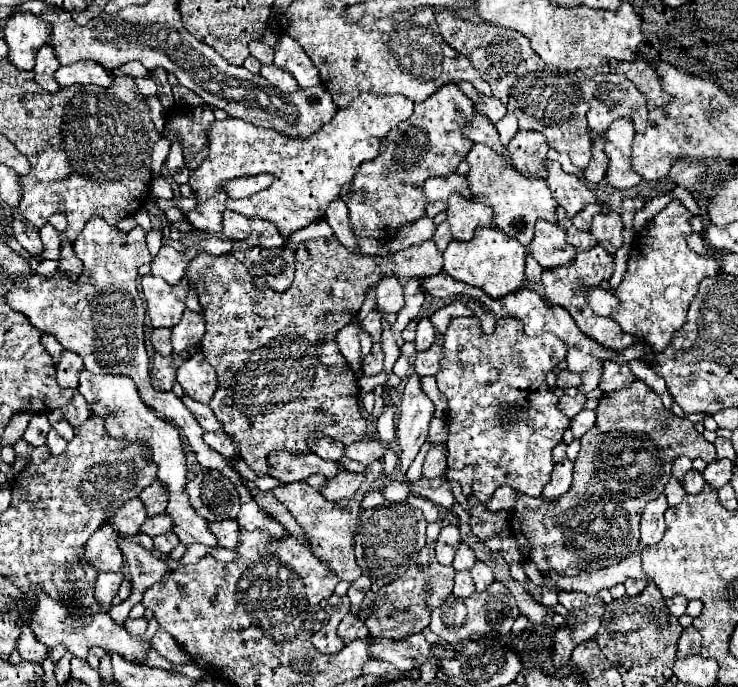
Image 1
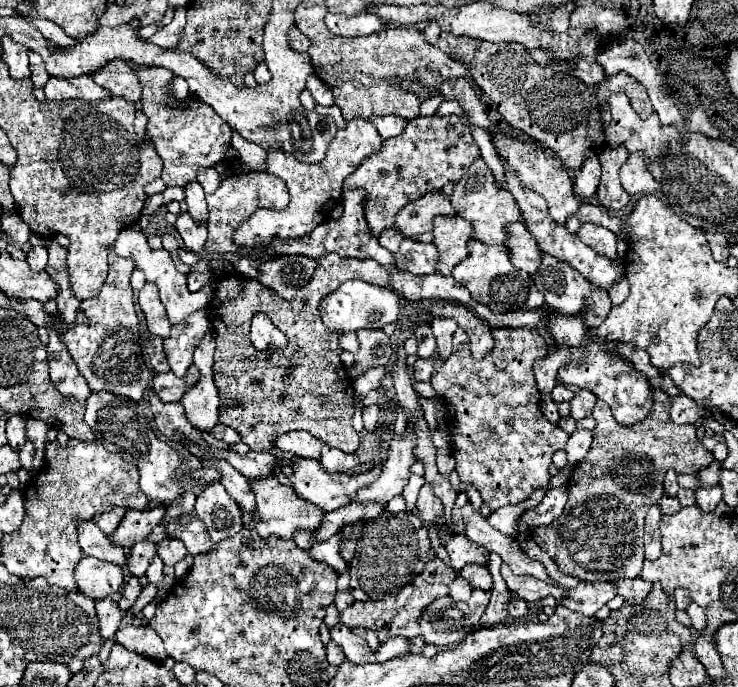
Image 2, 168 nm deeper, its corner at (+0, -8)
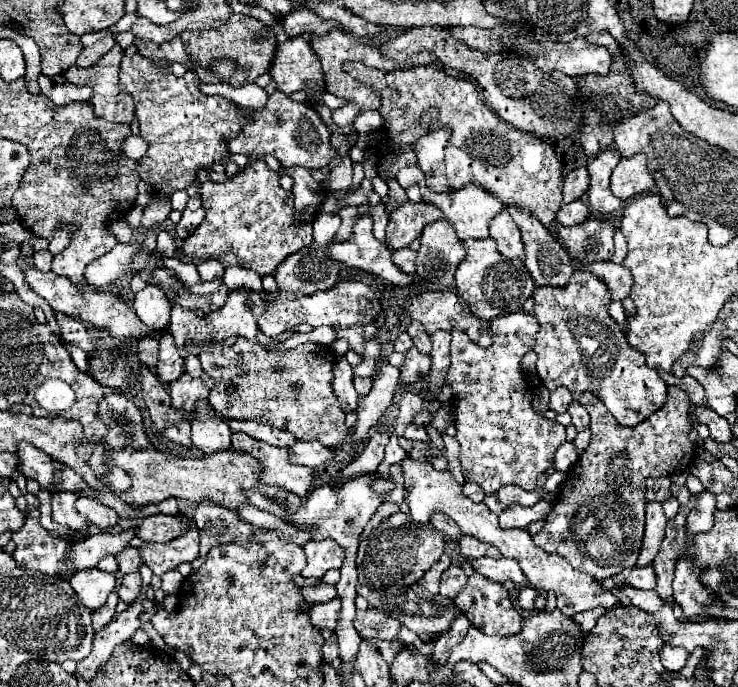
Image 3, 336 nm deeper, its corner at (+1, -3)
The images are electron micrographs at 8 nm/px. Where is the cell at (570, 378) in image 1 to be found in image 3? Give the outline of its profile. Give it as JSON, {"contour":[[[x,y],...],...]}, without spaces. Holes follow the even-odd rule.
{"contour":[[[559,387],[559,389],[555,389],[555,391],[551,391],[551,401],[549,401],[549,407],[553,409],[553,411],[557,411],[557,413],[565,413],[567,411],[567,407],[569,407],[569,403],[571,403],[571,391],[567,391],[567,389],[563,389],[563,387]]]}

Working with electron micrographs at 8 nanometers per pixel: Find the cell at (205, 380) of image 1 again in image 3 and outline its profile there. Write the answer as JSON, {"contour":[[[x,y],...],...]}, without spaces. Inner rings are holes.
{"contour":[[[207,399],[195,401],[195,419],[191,421],[191,441],[203,453],[225,451],[231,447],[231,429],[219,419]]]}

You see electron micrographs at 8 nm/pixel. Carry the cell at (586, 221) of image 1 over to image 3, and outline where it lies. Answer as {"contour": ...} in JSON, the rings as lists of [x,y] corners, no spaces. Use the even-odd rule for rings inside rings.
{"contour":[[[577,199],[573,203],[565,203],[561,209],[559,209],[559,215],[557,215],[557,221],[565,227],[571,227],[571,225],[579,225],[583,223],[585,219],[589,219],[589,209],[587,205]]]}

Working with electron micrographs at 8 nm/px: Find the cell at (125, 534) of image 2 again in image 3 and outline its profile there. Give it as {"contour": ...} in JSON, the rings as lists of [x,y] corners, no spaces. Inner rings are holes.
{"contour":[[[125,529],[119,533],[97,533],[91,535],[87,539],[83,539],[83,543],[73,545],[71,547],[71,563],[75,563],[75,569],[91,569],[97,565],[97,561],[105,555],[117,555],[119,551],[123,551],[129,541],[137,537],[135,529]]]}

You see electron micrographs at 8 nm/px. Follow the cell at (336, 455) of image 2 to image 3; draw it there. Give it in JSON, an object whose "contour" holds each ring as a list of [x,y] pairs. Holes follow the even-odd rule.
{"contour":[[[301,441],[295,443],[291,451],[291,461],[297,465],[307,465],[307,467],[321,467],[323,463],[335,459],[335,451],[321,445],[319,441]]]}

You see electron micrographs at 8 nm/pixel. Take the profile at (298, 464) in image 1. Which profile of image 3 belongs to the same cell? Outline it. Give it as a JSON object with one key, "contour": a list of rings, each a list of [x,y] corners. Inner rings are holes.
{"contour":[[[147,367],[141,369],[139,379],[141,379],[145,405],[151,413],[153,423],[157,425],[159,433],[173,443],[179,443],[183,447],[193,447],[193,443],[189,439],[189,427],[191,427],[187,421],[189,413],[185,409],[171,407],[171,399],[167,395],[165,385]]]}

